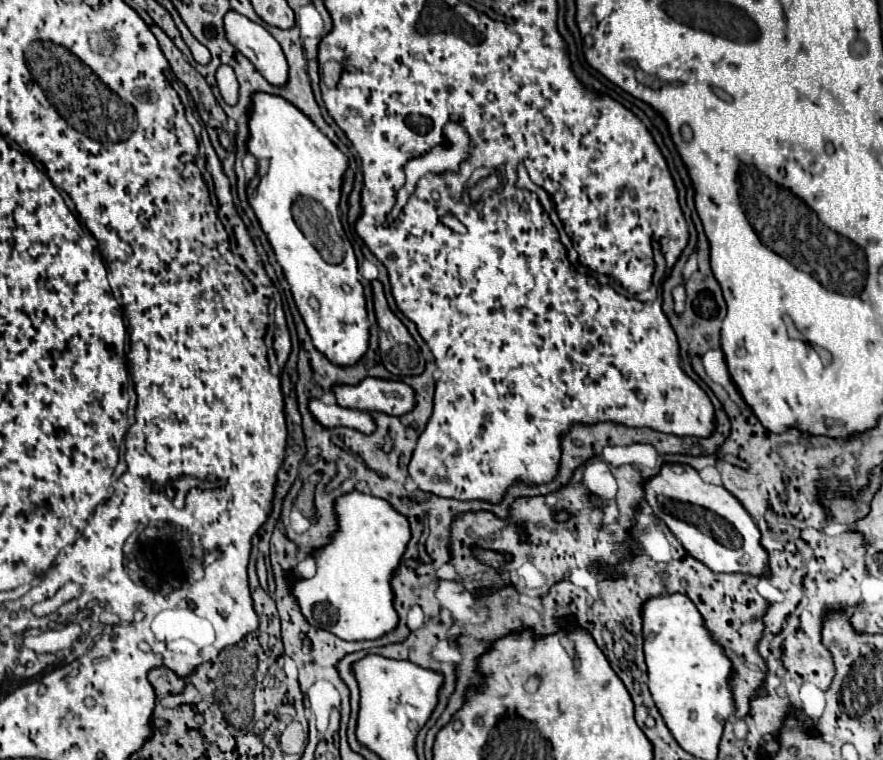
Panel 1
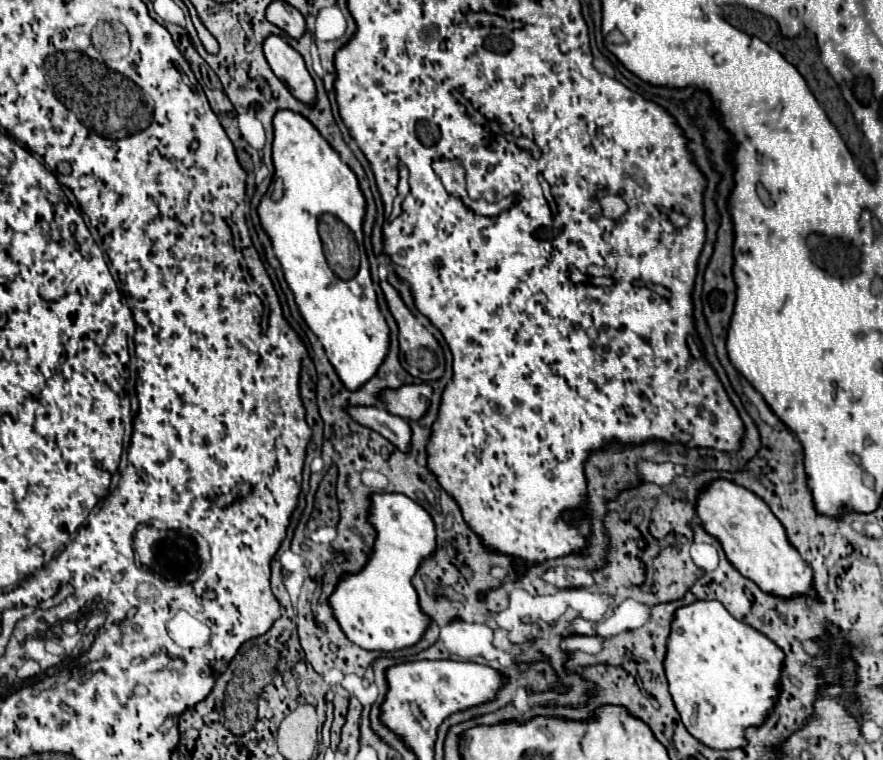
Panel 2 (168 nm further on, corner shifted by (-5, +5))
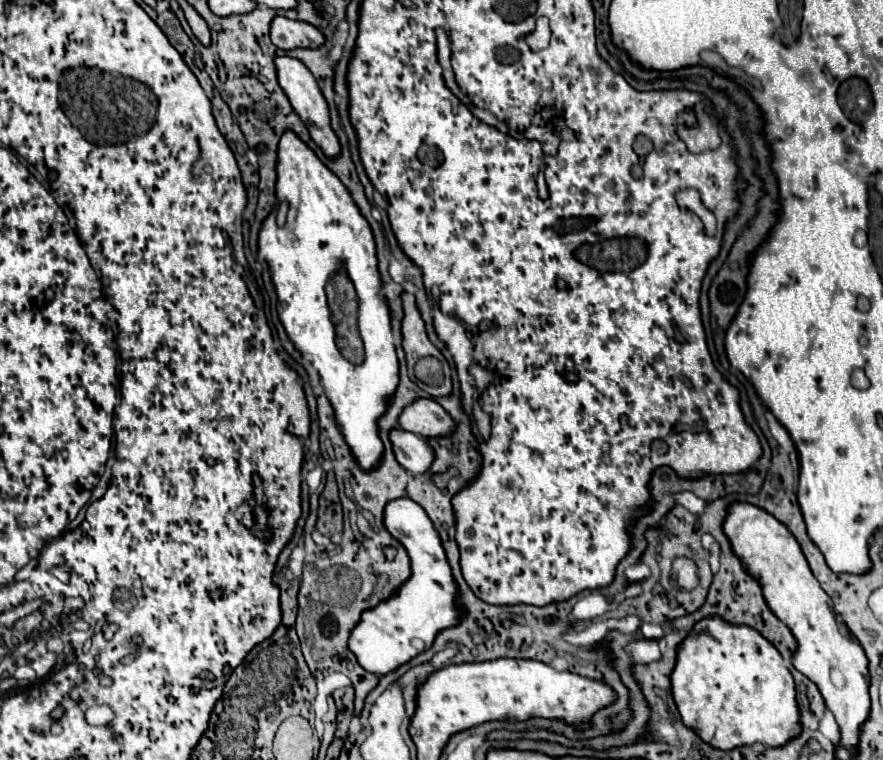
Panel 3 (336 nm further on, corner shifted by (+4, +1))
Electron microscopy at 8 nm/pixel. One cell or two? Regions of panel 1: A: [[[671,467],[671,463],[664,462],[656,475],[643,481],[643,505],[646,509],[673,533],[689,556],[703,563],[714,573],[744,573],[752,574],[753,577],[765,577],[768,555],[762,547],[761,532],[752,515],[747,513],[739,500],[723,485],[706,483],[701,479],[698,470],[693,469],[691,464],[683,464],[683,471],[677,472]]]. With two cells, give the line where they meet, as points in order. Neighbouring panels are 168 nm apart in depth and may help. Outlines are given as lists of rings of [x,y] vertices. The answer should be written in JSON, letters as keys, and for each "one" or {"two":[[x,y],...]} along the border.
{"A":"one"}

